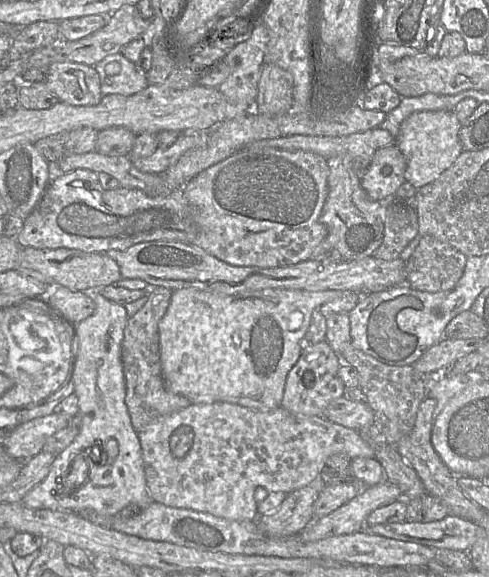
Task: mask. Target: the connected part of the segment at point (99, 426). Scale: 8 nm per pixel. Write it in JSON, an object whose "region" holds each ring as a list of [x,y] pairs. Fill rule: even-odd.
{"region":[[[99,291],[89,294],[95,303],[95,311],[78,323],[77,357],[72,379],[78,397],[81,428],[74,441],[56,456],[45,479],[32,488],[20,503],[30,509],[69,512],[92,510],[101,515],[117,516],[128,505],[144,509],[154,500],[146,485],[138,433],[133,428],[125,403],[121,346],[129,316],[124,306],[106,299]],[[77,457],[88,464],[86,482],[64,490],[60,481],[66,477]]]}

